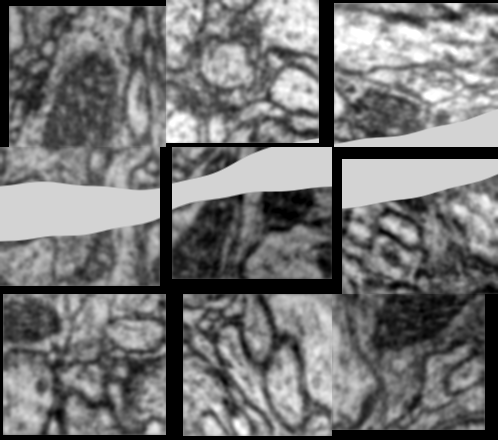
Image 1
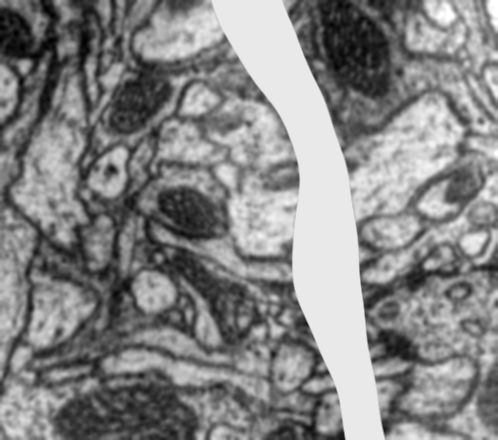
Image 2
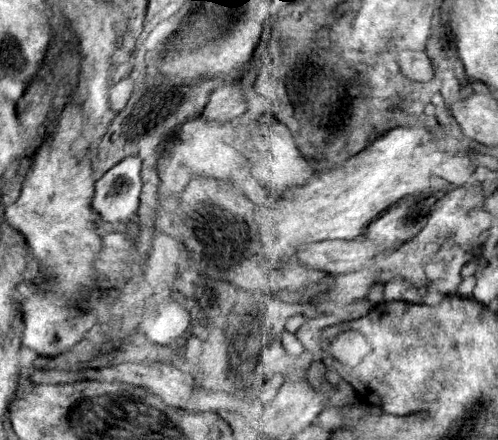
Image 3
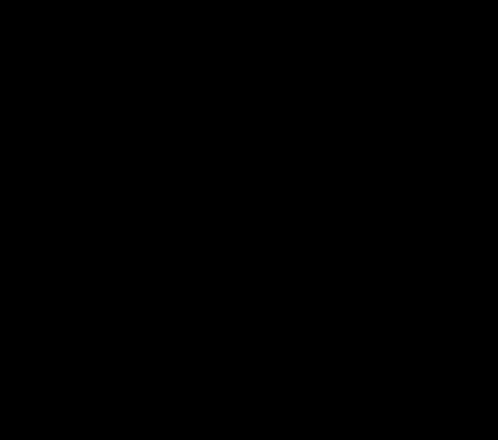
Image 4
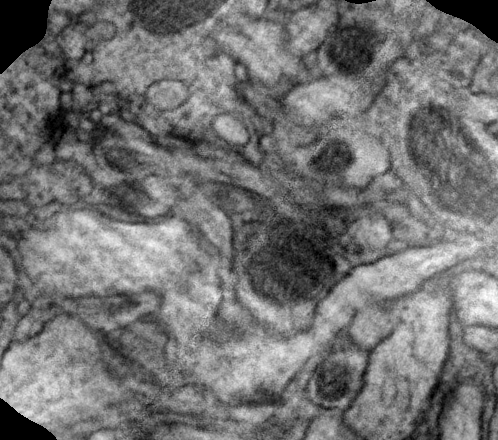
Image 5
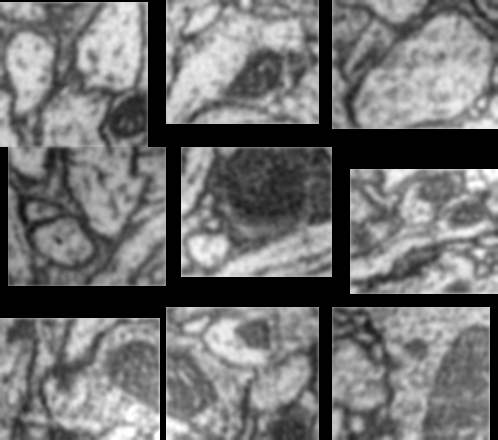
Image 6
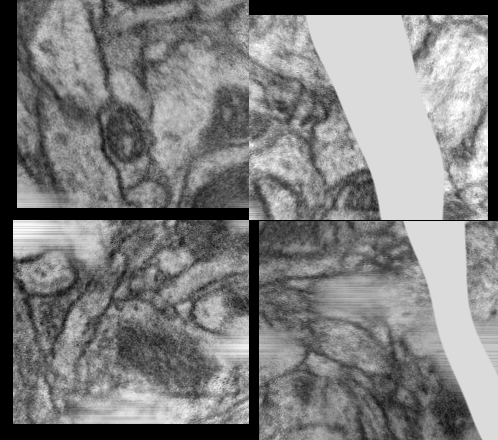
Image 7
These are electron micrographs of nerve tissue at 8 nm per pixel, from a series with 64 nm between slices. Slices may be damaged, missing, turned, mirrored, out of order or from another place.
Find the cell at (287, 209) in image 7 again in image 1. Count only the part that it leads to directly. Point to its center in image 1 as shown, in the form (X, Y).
(286, 397)

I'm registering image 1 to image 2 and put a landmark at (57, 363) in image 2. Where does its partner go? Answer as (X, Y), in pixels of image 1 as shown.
(149, 45)

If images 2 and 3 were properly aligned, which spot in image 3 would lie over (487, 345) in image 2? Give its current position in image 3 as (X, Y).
(458, 399)

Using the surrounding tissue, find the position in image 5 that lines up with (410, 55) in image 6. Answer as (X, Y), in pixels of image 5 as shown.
(92, 281)

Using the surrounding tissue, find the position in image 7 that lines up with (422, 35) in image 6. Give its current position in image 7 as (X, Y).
(425, 64)

